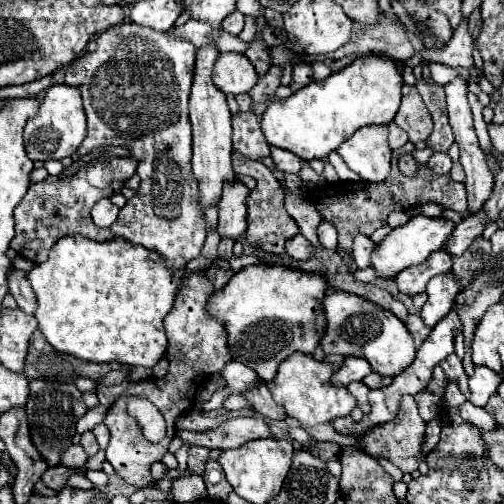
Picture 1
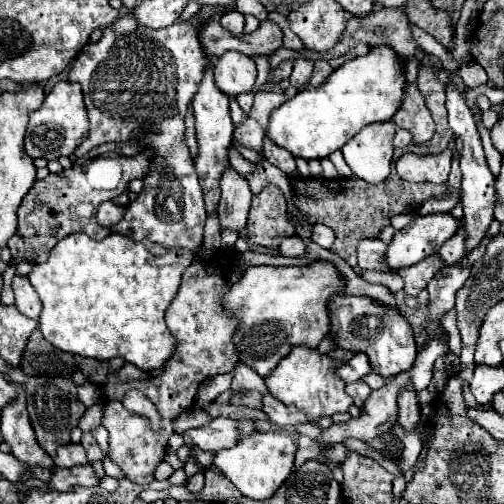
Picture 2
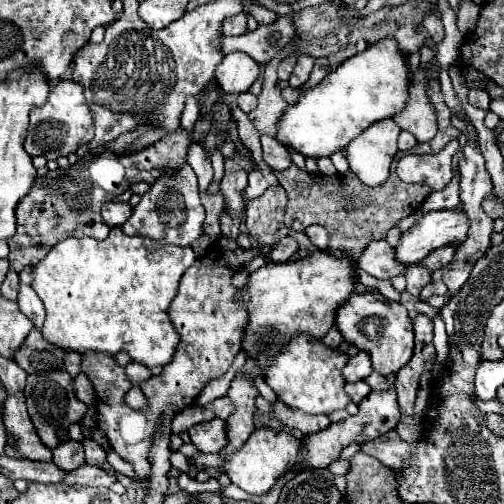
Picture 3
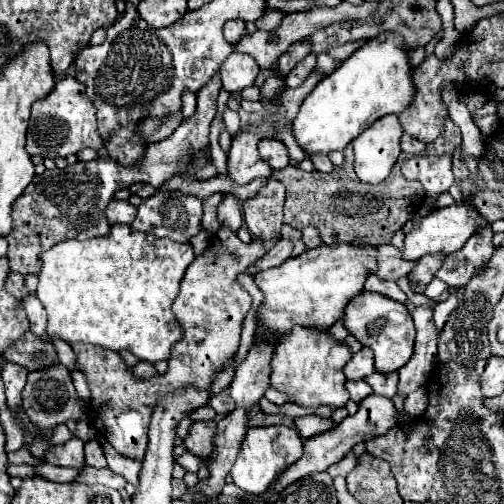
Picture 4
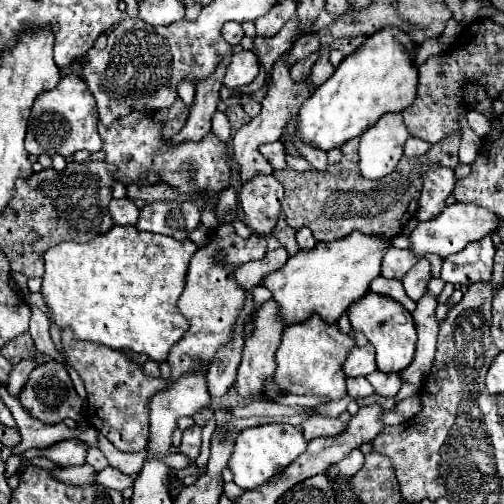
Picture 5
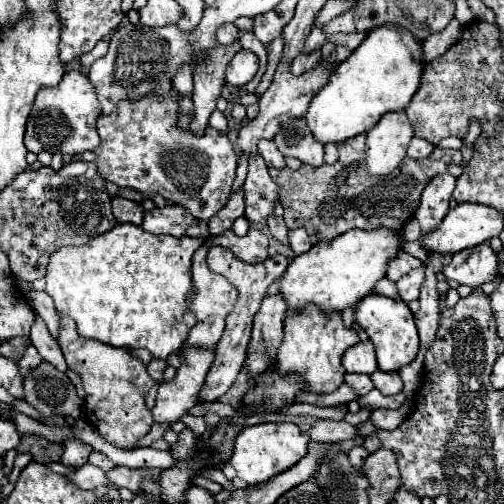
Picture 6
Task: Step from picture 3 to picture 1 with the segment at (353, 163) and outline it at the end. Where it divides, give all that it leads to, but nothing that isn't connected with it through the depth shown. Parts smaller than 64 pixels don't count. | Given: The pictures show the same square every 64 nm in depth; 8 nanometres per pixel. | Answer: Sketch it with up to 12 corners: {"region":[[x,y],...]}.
{"region":[[386,126],[356,130],[336,152],[364,180],[390,172]]}

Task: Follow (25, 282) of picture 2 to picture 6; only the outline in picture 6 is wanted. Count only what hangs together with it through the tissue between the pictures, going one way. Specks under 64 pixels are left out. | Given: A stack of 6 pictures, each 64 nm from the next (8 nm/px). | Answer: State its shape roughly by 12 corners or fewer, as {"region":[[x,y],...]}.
{"region":[[36,316],[30,340],[40,356],[66,372],[58,342]]}

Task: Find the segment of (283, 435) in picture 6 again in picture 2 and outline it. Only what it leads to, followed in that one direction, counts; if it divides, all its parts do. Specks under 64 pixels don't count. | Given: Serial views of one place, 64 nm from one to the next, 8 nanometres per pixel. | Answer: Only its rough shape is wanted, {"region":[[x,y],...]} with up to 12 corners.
{"region":[[258,432],[220,450],[214,466],[252,500],[268,500],[292,472],[296,444]]}

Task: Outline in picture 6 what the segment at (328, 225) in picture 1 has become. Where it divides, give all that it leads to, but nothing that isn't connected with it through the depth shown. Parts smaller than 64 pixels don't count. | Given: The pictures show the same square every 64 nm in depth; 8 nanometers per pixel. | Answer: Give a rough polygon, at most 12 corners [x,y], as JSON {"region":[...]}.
{"region":[[304,228],[290,232],[294,254],[310,250],[308,232]]}

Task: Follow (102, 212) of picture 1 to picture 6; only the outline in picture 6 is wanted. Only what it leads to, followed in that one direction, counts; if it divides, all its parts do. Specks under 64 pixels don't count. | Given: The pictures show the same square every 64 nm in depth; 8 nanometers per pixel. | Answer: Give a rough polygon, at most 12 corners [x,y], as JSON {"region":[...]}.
{"region":[[112,198],[112,214],[120,224],[140,224],[138,202]]}

